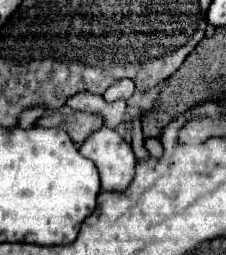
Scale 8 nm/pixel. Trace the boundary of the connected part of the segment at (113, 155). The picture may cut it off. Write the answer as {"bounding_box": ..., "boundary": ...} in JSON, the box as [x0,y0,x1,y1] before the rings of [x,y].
{"bounding_box":[79,127,137,191],"boundary":[[[99,127],[83,141],[79,153],[99,169],[103,191],[125,191],[129,187],[137,159],[131,145],[125,143],[117,131]]]}

